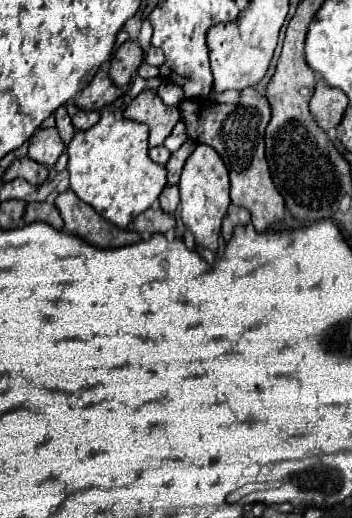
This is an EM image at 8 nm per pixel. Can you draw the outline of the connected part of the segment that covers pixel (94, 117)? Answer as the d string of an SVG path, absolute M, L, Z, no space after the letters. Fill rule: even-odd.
M71 101L67 103L67 113L69 113L69 117L71 117L77 131L91 129L101 117L101 113L97 113L97 111L81 111L81 109L77 109Z

